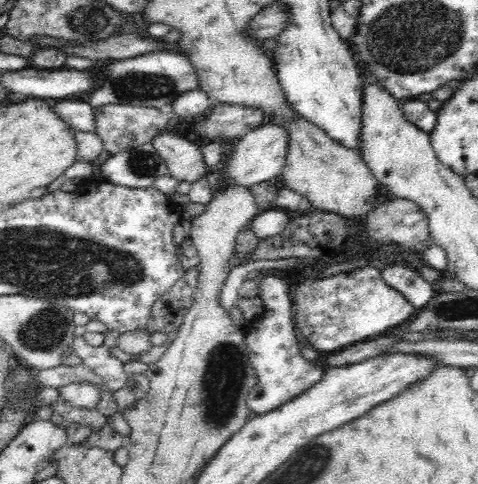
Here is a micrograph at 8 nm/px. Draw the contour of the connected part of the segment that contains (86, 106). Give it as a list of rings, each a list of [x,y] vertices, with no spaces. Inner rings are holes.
[[[73,97],[52,102],[52,109],[73,130],[93,133],[96,130],[94,127],[96,126],[96,117],[94,117],[94,108],[90,103]]]

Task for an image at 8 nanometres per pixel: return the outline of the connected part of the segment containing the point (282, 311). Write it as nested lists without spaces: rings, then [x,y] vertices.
[[[285,273],[260,276],[259,294],[263,300],[264,312],[245,328],[245,345],[249,363],[258,378],[258,384],[248,396],[247,406],[256,415],[264,415],[306,392],[325,374],[318,363],[302,357],[302,339],[293,322],[293,287],[295,283]]]

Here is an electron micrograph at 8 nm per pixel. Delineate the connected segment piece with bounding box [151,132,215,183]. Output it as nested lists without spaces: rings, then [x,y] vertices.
[[[160,132],[152,138],[152,145],[167,164],[169,175],[178,182],[196,182],[205,175],[214,175],[202,158],[198,145],[189,141],[184,134]]]

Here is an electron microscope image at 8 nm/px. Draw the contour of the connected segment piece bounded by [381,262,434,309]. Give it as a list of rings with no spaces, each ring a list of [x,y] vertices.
[[[403,262],[386,265],[381,270],[381,275],[386,284],[401,292],[415,309],[425,307],[434,297],[431,284],[422,277],[420,272],[409,268]]]

